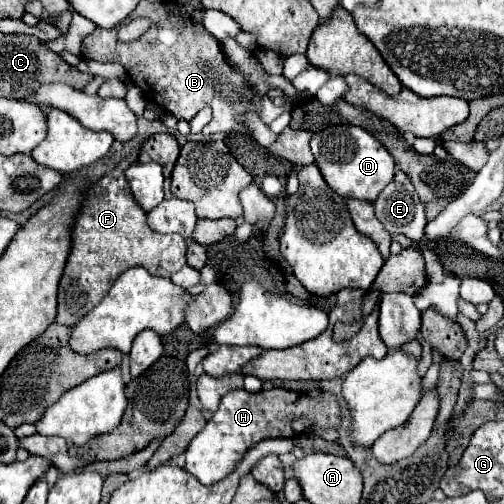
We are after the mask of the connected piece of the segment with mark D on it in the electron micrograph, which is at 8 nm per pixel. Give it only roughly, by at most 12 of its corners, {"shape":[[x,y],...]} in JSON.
{"shape":[[360,126],[310,140],[326,184],[374,202],[392,182],[388,150]]}

